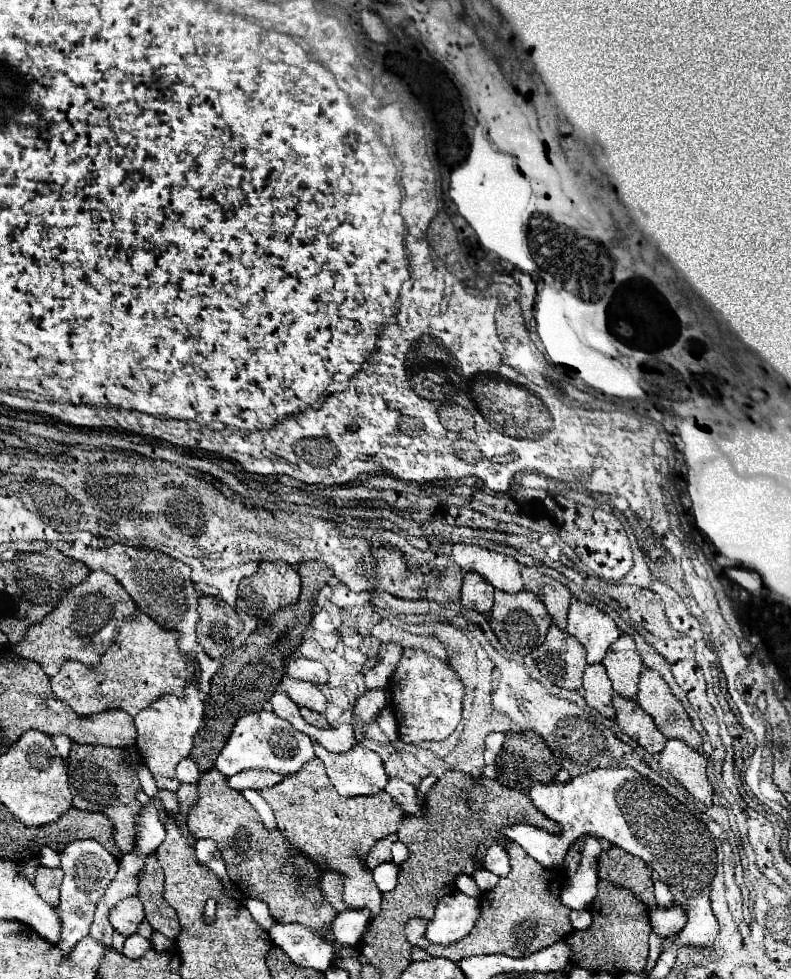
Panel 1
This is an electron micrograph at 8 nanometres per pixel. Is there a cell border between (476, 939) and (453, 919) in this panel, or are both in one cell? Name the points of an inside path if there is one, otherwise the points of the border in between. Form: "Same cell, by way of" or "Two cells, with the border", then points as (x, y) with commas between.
Two cells, with the border (428, 921), (424, 933), (424, 937), (428, 941), (436, 945), (453, 945), (455, 942), (464, 939), (474, 928), (480, 916), (479, 898)

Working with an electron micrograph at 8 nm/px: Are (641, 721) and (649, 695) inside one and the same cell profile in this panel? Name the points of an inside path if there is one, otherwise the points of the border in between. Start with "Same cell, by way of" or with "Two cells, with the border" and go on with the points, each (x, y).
Two cells, with the border (638, 703), (648, 715), (652, 716), (656, 727), (661, 732), (664, 732)

